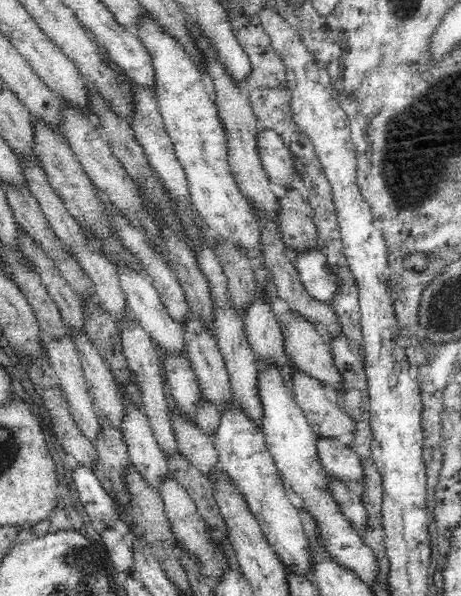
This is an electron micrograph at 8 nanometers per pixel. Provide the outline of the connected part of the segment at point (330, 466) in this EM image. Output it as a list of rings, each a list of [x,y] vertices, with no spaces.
[[[320,438],[318,453],[331,479],[351,484],[362,494],[366,486],[365,468],[360,456],[350,446],[337,439]]]

